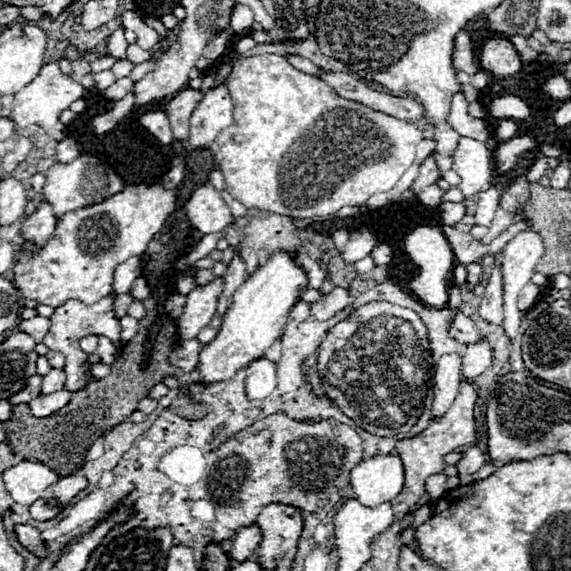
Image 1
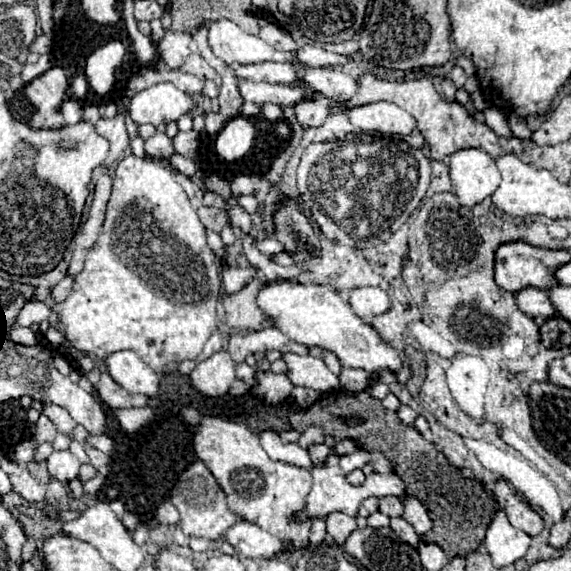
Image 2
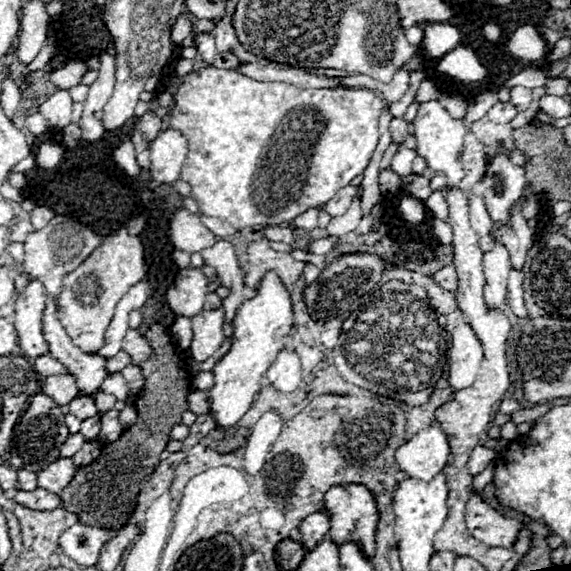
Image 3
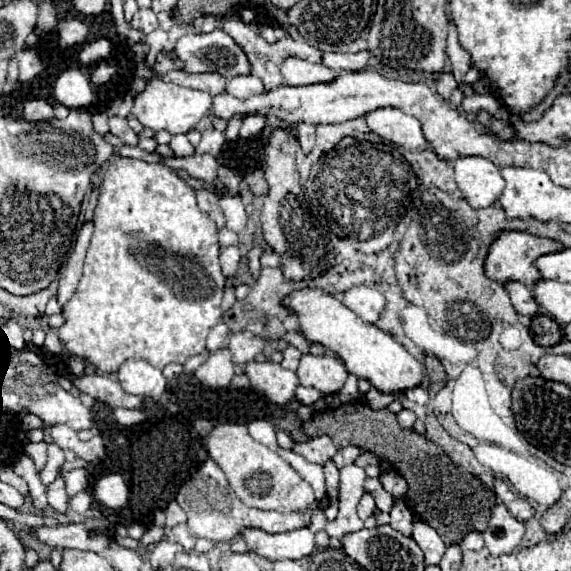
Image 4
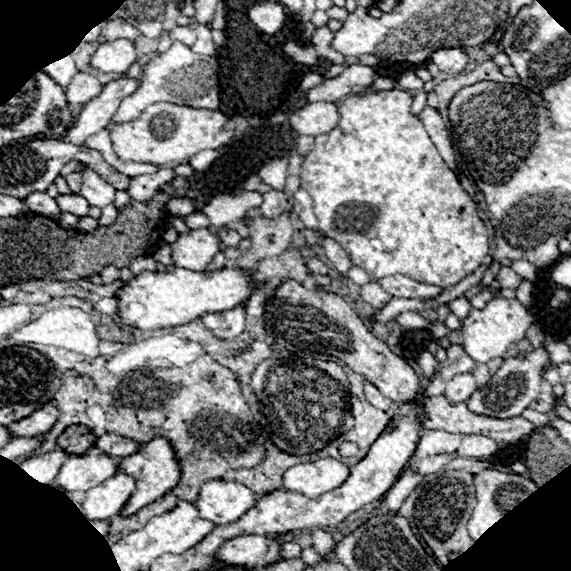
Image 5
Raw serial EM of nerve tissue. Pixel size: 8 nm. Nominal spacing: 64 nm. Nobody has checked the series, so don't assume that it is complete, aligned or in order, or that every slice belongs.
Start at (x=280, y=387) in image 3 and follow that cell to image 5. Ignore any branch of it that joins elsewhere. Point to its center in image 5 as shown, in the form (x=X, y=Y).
(x=228, y=324)

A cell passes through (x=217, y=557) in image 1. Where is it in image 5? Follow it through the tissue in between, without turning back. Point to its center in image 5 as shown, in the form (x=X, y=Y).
(x=76, y=439)

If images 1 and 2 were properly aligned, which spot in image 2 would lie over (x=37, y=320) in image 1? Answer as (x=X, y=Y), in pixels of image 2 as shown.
(x=333, y=528)

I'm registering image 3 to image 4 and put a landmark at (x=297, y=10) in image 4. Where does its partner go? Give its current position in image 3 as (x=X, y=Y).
(x=558, y=245)

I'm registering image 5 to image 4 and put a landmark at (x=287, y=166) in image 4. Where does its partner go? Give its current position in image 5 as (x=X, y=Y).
(x=374, y=366)

